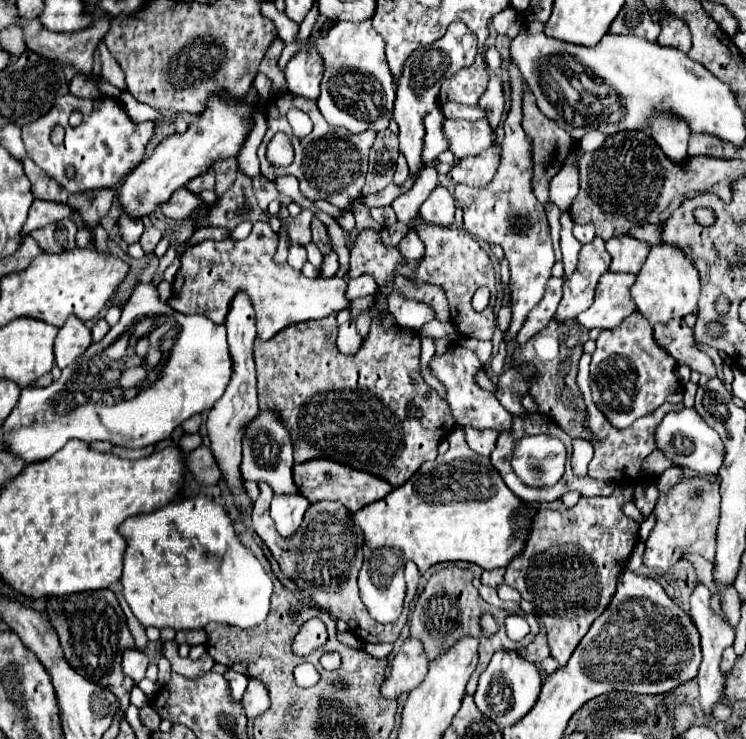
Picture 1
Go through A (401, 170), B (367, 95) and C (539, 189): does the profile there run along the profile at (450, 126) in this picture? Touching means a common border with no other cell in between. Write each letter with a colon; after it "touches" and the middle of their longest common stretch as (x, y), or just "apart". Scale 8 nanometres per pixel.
A: apart
B: apart
C: apart

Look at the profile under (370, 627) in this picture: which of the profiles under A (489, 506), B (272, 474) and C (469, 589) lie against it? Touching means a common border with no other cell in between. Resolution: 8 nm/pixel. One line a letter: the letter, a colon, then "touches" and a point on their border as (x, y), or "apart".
A: touches (360, 569)
B: touches (268, 484)
C: touches (411, 610)

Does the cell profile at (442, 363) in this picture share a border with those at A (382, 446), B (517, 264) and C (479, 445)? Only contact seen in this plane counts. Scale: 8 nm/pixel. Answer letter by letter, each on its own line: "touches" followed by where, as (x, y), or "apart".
A: touches (450, 410)
B: apart
C: touches (481, 428)

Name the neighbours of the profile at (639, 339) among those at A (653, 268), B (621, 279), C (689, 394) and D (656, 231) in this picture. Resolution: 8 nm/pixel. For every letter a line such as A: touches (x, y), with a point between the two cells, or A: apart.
A: touches (643, 316)
B: touches (619, 322)
C: touches (682, 393)
D: apart

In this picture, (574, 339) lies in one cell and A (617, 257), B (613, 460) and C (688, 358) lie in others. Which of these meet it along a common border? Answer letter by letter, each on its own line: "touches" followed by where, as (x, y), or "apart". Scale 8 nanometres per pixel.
A: apart
B: touches (582, 397)
C: apart

